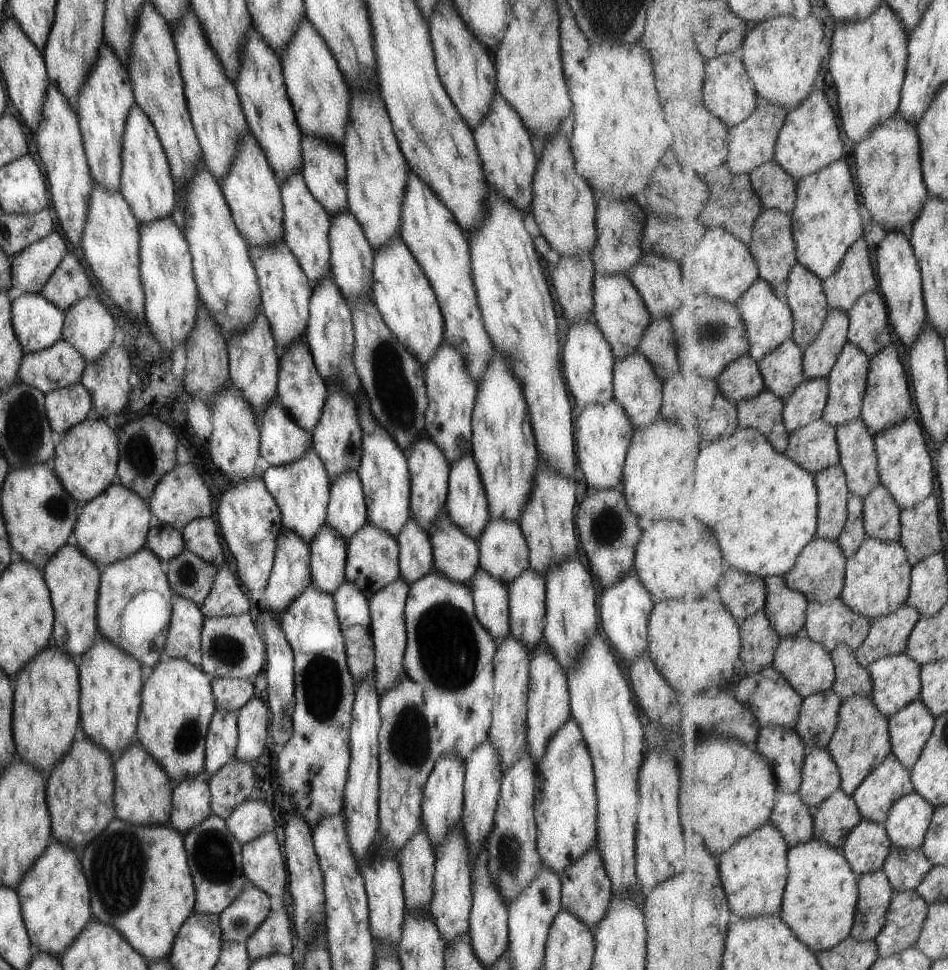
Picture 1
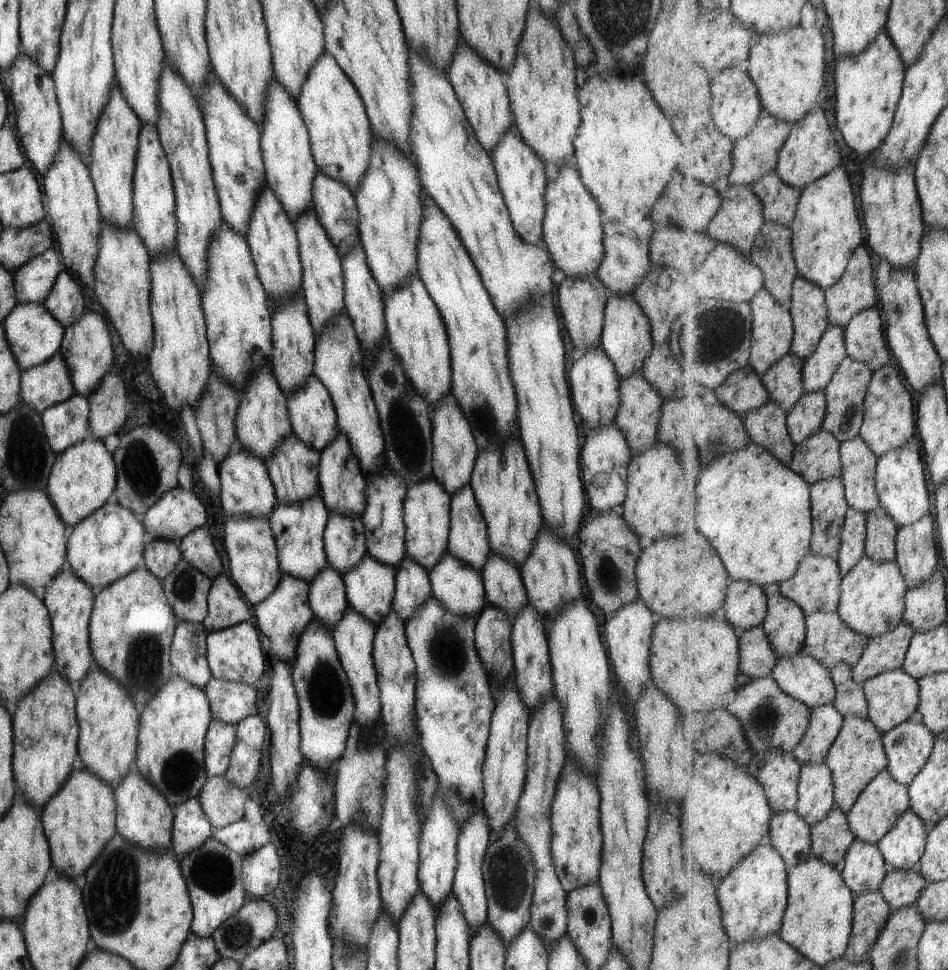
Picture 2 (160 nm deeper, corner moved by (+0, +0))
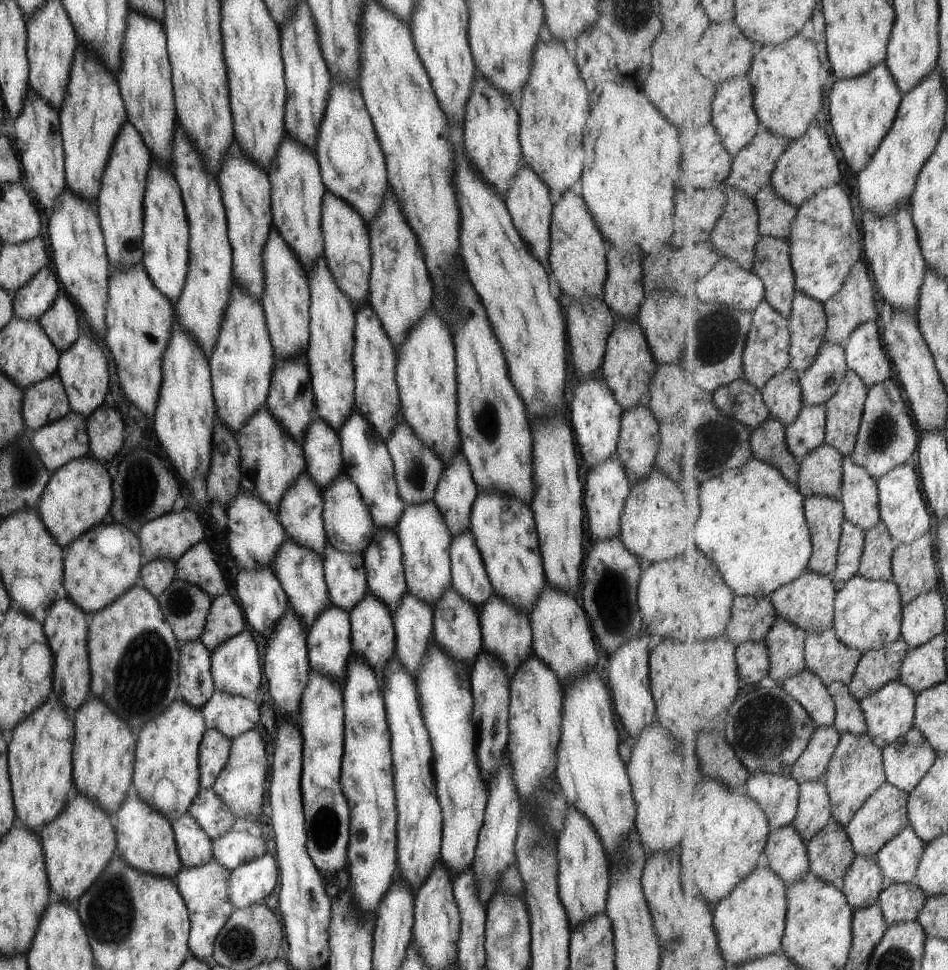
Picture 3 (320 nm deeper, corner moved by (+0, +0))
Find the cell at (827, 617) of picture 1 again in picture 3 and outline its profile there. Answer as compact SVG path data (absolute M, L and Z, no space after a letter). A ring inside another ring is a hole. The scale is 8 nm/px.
M834 628L820 635L807 634L806 661L809 670L819 676L827 687L839 681L849 686L863 653L847 646Z

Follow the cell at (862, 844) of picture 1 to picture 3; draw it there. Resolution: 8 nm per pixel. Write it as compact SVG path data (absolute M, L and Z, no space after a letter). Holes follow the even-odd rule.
M856 855L854 864L847 871L842 891L855 912L877 905L887 885L875 859Z

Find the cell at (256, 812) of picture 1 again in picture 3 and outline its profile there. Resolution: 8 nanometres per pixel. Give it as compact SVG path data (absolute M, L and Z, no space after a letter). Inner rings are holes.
M229 830L220 837L210 840L210 843L212 858L228 871L265 854L262 838L256 838L245 831Z

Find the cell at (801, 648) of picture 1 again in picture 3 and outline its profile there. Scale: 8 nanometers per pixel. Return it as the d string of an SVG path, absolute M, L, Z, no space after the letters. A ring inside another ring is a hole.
M803 671L781 685L810 712L817 727L833 727L836 721L836 704L830 689L813 671Z

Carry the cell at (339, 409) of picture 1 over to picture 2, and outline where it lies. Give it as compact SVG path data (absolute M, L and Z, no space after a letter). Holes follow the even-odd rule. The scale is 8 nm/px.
M337 436L331 444L327 444L327 448L323 448L323 452L319 454L319 472L318 485L320 490L320 498L323 504L333 510L339 512L341 516L349 516L349 514L359 517L364 511L365 493L364 493L364 476L359 472L357 460L355 456L351 456L351 450L347 448L347 440L345 436Z

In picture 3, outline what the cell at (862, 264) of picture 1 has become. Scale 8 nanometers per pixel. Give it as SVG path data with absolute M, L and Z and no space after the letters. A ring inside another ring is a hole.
M859 261L843 285L842 291L824 304L828 318L827 343L841 345L844 348L847 339L854 334L854 330L858 326L869 321L877 321L877 318L880 318L880 315L877 314L877 308L875 308L876 288L873 288L872 278L869 278L867 267L865 262Z

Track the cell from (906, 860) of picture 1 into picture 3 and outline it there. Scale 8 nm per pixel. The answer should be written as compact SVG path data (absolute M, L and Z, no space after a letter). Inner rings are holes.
M911 882L905 885L888 884L879 897L878 904L890 926L917 921L926 901L926 894L915 886L915 882Z

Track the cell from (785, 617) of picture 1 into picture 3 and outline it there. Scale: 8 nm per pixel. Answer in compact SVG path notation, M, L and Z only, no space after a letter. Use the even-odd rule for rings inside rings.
M778 619L770 630L764 643L771 663L768 676L775 686L781 686L787 679L807 670L807 635L800 626L783 619Z

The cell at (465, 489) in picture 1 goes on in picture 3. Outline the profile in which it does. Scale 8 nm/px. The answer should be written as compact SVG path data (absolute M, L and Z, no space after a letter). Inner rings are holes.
M469 530L453 537L448 550L452 590L463 600L475 604L475 608L481 608L491 594L491 584Z

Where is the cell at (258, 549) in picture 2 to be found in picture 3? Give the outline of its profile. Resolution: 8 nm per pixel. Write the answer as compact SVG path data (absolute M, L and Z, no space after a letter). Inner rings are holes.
M260 567L251 571L241 571L239 568L234 580L231 584L231 591L241 606L244 620L266 640L265 634L272 630L275 623L288 609L288 600L280 582L277 582L277 578L273 576L271 568L261 569Z

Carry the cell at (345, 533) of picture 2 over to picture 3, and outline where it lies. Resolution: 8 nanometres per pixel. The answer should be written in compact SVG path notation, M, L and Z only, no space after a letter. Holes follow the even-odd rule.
M326 542L322 554L322 571L327 584L328 602L347 612L355 608L367 588L361 553L341 554Z

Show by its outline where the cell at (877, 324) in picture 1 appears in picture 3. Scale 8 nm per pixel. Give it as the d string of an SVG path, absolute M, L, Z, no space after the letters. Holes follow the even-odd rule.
M869 321L854 330L854 334L847 339L844 346L848 368L854 370L863 380L868 388L881 384L893 377L892 360L887 358L885 348L881 344L881 334L877 328L876 321Z

